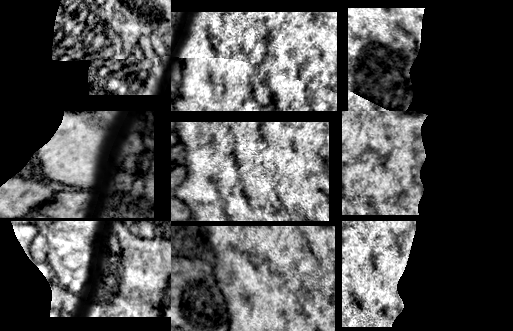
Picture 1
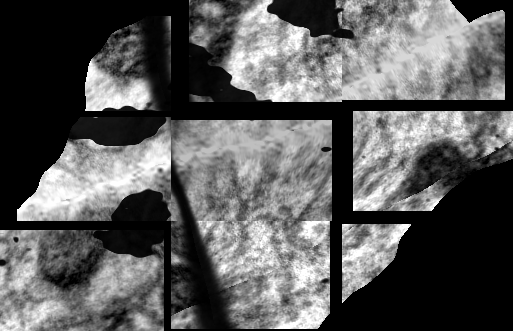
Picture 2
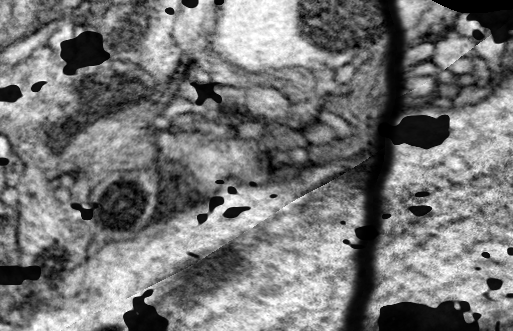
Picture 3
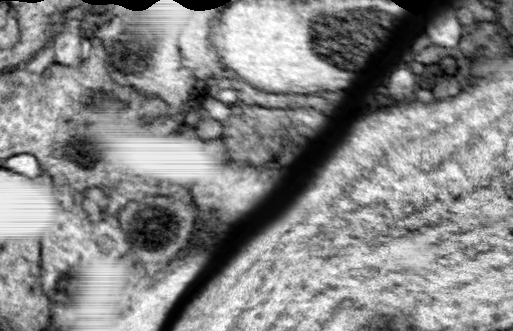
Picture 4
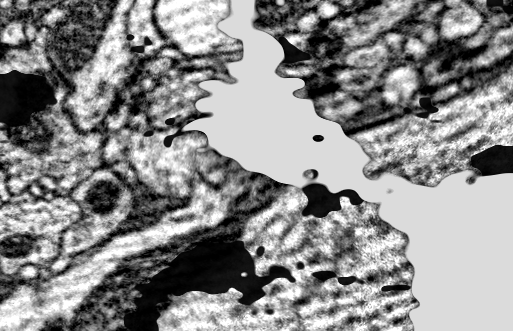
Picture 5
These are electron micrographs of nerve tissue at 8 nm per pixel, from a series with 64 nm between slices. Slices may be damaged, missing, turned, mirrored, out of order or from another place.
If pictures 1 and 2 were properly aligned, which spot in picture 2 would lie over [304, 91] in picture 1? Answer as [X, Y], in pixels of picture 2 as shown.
[308, 166]

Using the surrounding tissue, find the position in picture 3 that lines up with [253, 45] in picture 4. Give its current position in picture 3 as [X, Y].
[242, 28]

